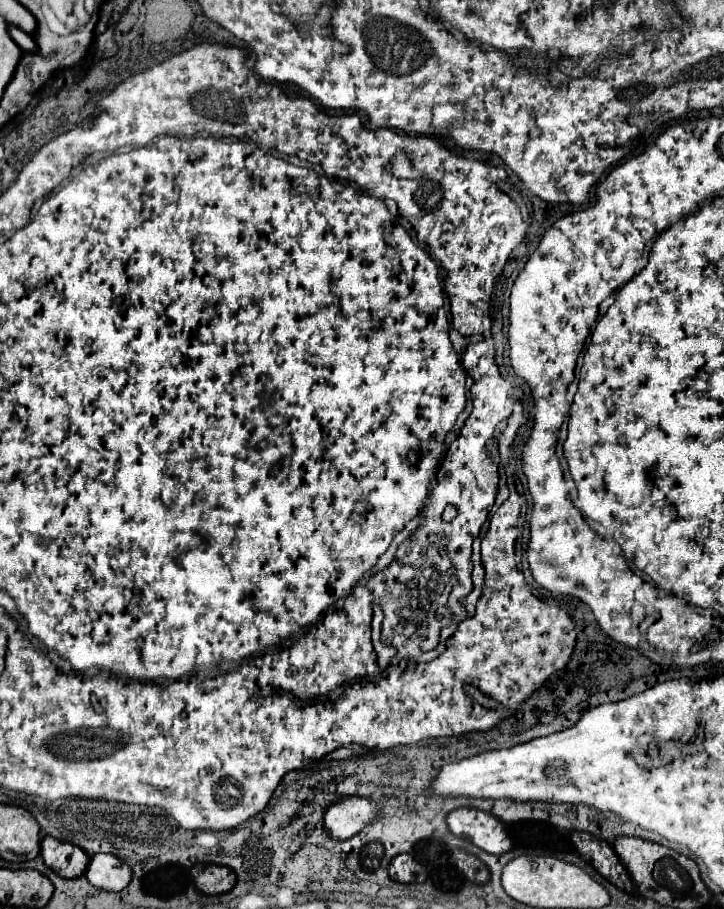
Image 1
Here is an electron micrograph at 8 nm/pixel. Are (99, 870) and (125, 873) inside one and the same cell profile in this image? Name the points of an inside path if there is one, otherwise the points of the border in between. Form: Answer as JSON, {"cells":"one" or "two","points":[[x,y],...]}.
{"cells":"one","points":[[112,873]]}

